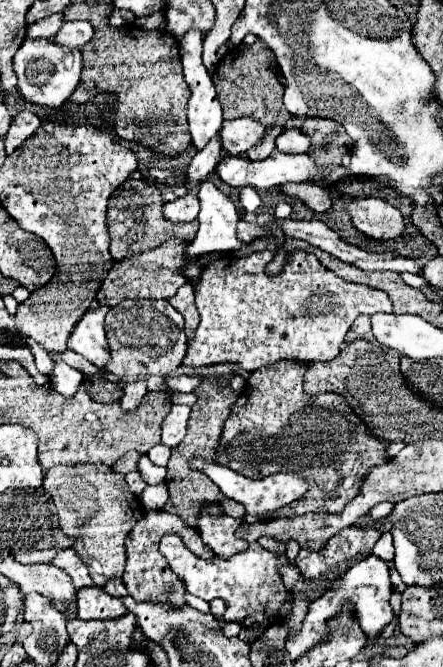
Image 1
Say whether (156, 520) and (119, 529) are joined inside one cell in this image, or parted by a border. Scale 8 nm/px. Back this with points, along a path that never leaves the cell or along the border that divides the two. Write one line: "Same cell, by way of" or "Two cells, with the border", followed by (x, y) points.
Two cells, with the border (122, 579), (127, 560), (125, 549), (127, 535), (141, 520), (146, 510)

